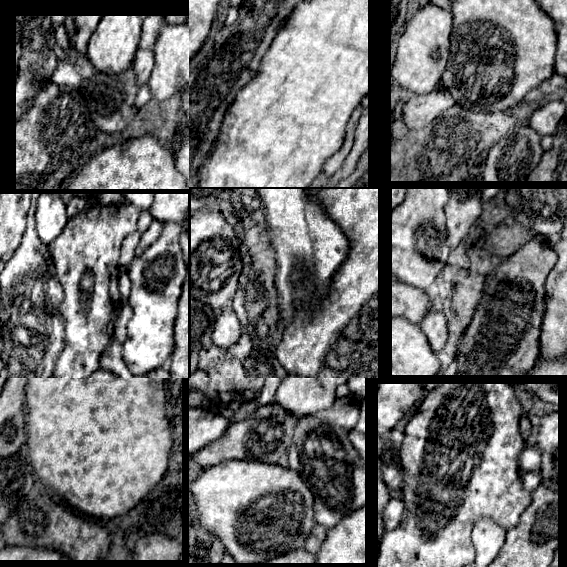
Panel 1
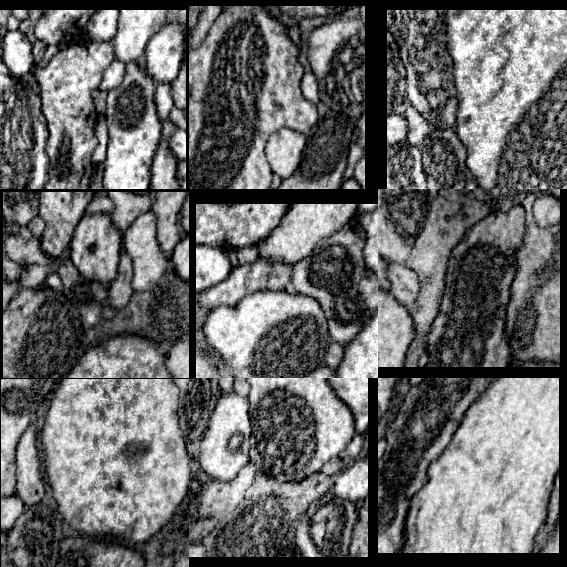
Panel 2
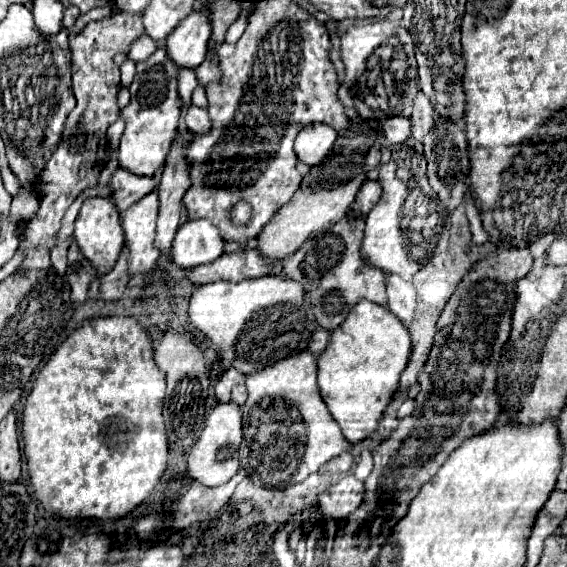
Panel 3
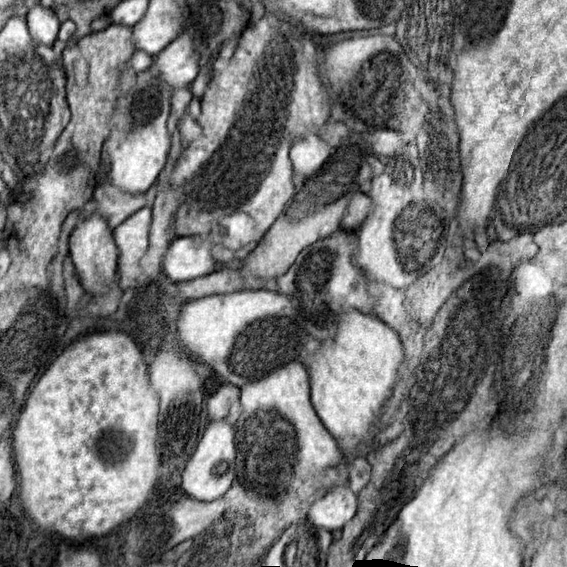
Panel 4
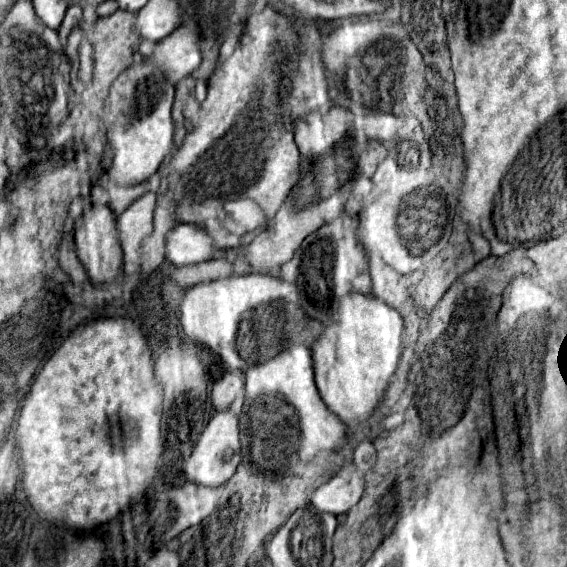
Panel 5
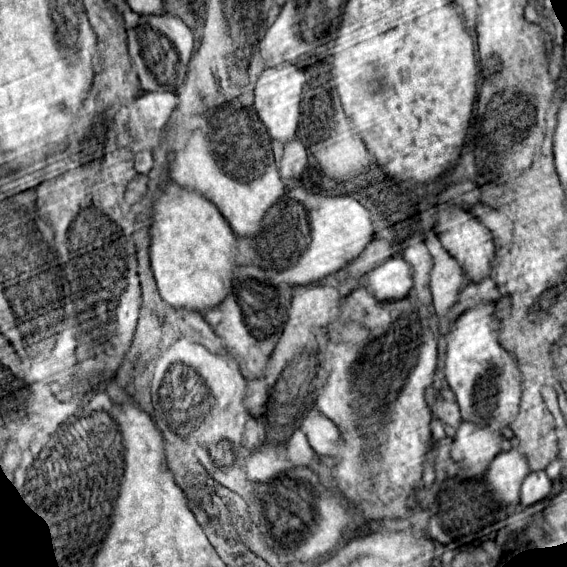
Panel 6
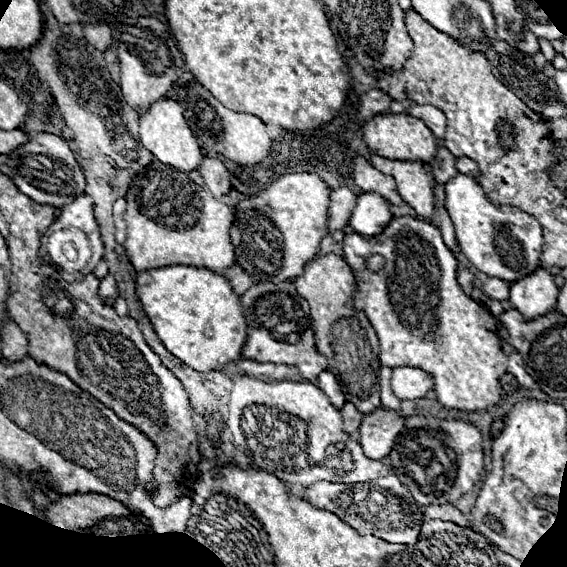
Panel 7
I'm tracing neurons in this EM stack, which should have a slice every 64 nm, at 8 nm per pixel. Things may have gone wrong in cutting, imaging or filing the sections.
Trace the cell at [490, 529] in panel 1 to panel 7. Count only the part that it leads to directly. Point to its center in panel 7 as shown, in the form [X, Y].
[408, 383]

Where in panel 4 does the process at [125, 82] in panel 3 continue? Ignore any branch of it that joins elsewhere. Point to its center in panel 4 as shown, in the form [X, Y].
[129, 77]

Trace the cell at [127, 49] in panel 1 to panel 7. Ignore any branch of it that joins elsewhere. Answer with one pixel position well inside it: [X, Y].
[401, 137]

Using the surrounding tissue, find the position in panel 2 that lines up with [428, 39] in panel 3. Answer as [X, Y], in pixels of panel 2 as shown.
[408, 35]

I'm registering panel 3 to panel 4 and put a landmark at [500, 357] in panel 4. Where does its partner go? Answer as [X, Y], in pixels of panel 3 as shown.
[495, 371]

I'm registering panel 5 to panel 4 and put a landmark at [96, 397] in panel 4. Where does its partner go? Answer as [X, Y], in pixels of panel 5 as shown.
[101, 383]

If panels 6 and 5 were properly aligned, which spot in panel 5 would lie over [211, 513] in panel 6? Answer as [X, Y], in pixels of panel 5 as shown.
[441, 102]

